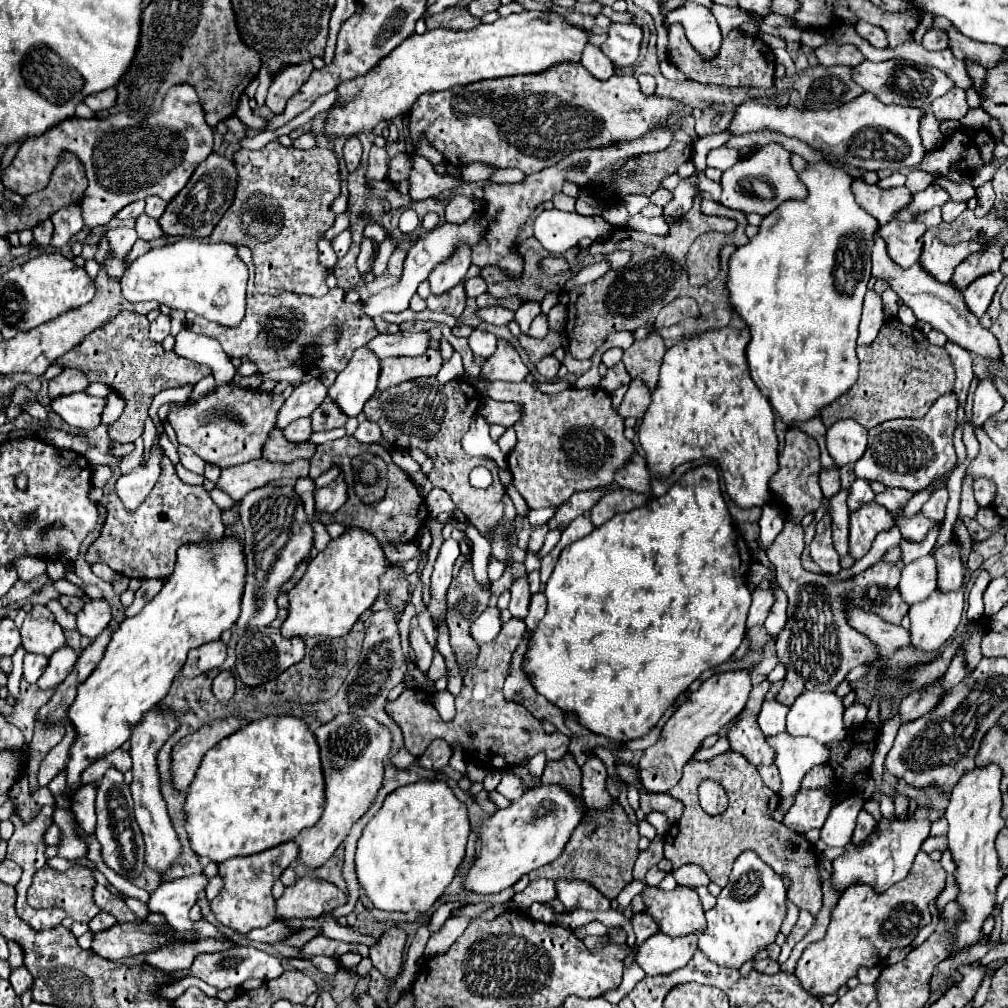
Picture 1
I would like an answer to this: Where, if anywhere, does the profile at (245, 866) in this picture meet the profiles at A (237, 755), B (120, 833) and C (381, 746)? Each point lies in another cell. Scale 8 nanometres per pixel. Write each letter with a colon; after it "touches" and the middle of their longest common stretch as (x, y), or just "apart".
A: touches (256, 852)
B: apart
C: touches (298, 848)

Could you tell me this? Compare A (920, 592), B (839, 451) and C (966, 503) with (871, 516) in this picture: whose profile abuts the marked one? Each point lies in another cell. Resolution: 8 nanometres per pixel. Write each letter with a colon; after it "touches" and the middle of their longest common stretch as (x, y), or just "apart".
A: apart
B: apart
C: apart

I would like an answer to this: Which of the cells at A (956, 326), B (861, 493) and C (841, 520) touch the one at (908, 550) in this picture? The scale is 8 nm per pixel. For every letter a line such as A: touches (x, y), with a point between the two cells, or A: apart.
A: apart
B: apart
C: apart

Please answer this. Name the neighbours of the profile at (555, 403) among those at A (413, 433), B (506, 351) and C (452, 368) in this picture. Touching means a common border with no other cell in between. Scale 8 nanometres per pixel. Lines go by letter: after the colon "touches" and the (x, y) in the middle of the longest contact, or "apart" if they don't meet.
A: touches (477, 392)
B: touches (502, 380)
C: apart

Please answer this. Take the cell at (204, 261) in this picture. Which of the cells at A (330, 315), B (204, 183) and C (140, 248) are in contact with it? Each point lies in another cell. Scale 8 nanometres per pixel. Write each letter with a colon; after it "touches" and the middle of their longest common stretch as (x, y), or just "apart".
A: touches (244, 309)
B: touches (191, 237)
C: touches (141, 255)

